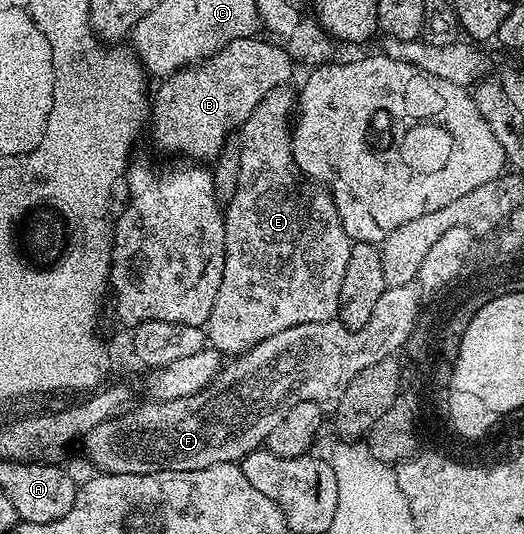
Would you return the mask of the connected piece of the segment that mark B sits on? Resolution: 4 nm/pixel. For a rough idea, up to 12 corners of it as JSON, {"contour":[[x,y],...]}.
{"contour":[[234,41],[175,71],[150,103],[153,141],[215,160],[285,86],[279,42]]}

